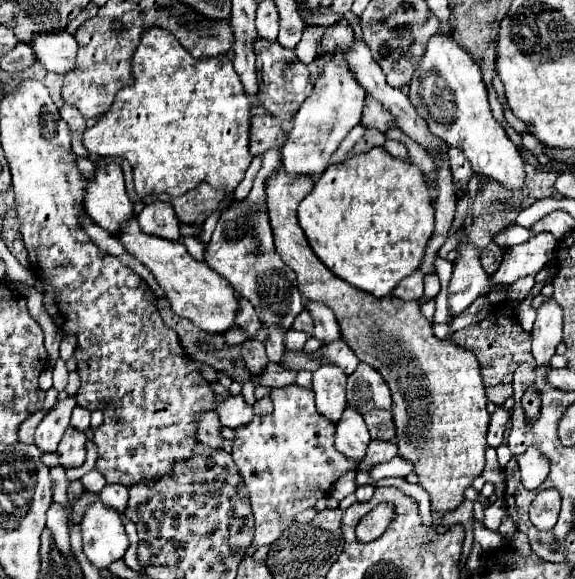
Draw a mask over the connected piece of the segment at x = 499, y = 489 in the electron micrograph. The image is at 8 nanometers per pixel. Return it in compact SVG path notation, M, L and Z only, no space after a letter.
M487 447L487 463L485 463L485 469L483 469L481 477L485 477L485 481L495 485L495 497L503 497L505 473L503 473L501 465L497 463L497 455L495 455L493 447Z

